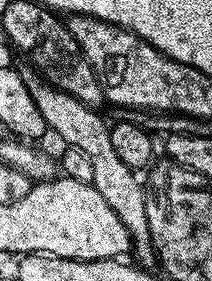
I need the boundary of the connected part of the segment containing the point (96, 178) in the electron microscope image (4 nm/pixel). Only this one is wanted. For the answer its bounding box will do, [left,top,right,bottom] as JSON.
[19,68,156,262]

